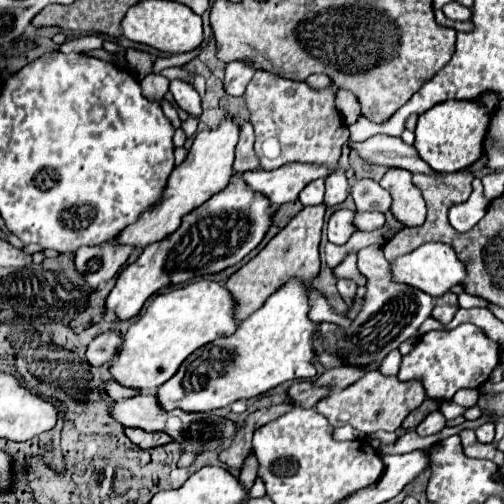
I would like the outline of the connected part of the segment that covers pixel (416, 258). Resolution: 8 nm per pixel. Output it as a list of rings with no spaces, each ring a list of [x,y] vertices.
[[[428,242],[420,248],[416,248],[414,252],[400,256],[396,260],[390,262],[390,274],[394,282],[400,284],[408,284],[412,288],[418,288],[430,296],[442,296],[444,292],[448,292],[452,286],[460,284],[460,280],[464,278],[464,264],[458,260],[456,252],[442,242]]]

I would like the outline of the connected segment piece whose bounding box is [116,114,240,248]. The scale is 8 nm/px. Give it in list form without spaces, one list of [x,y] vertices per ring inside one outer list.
[[[224,114],[224,118],[220,120],[216,128],[198,132],[194,136],[192,148],[188,150],[186,160],[172,170],[166,182],[166,188],[162,192],[162,200],[154,204],[152,208],[148,208],[146,212],[142,212],[142,216],[134,224],[130,224],[126,230],[122,230],[116,240],[120,244],[132,244],[136,248],[144,248],[150,242],[160,242],[168,234],[176,232],[182,216],[202,206],[208,198],[212,198],[222,188],[226,188],[232,176],[232,162],[234,162],[234,148],[238,142],[238,134],[240,134],[240,124],[232,114]]]

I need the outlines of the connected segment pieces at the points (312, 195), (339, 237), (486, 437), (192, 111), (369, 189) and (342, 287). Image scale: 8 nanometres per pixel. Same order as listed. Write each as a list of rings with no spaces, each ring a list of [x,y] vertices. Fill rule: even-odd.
[[[314,180],[306,186],[306,190],[300,192],[300,202],[304,206],[316,206],[324,200],[324,180]]]
[[[336,210],[330,216],[330,222],[328,222],[328,240],[332,244],[342,246],[342,244],[348,242],[348,238],[354,234],[352,218],[354,218],[352,210]]]
[[[490,422],[478,426],[474,432],[476,432],[478,442],[482,442],[482,444],[490,444],[494,440],[494,424],[490,424]]]
[[[172,80],[170,82],[170,92],[174,96],[176,106],[182,108],[182,110],[186,110],[192,118],[198,118],[202,114],[200,96],[198,96],[198,92],[190,84],[186,84],[182,80]]]
[[[356,180],[352,186],[352,198],[356,202],[358,212],[378,210],[388,212],[390,208],[390,194],[374,180]]]
[[[346,278],[338,280],[338,292],[342,294],[342,298],[346,302],[350,302],[356,296],[356,282],[354,280],[346,280]]]

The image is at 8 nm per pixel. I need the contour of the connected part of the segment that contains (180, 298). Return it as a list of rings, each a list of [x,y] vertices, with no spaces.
[[[196,280],[182,288],[158,294],[146,312],[126,330],[124,340],[118,346],[118,354],[110,362],[112,380],[138,392],[154,392],[176,374],[180,364],[194,350],[214,342],[216,338],[234,334],[238,322],[232,314],[232,302],[230,292],[212,280]]]

